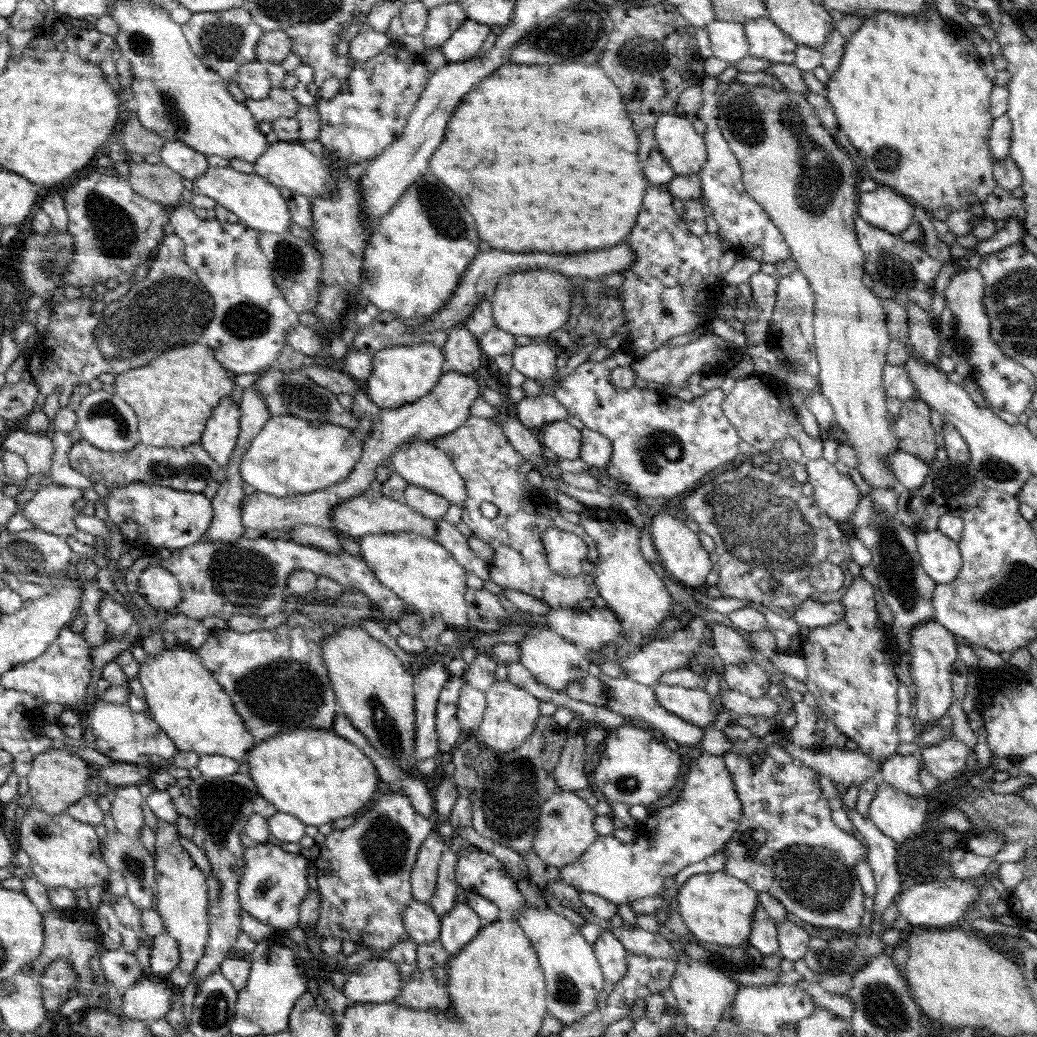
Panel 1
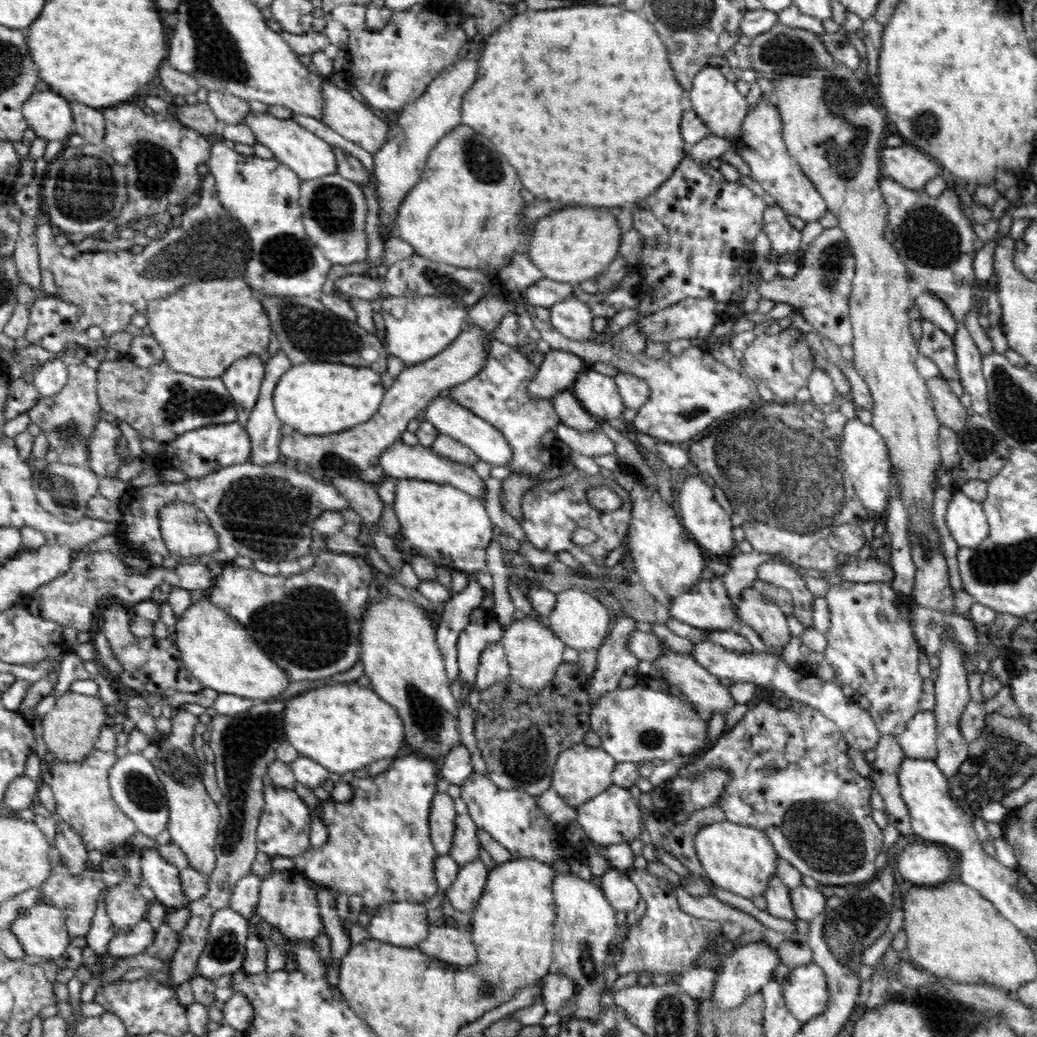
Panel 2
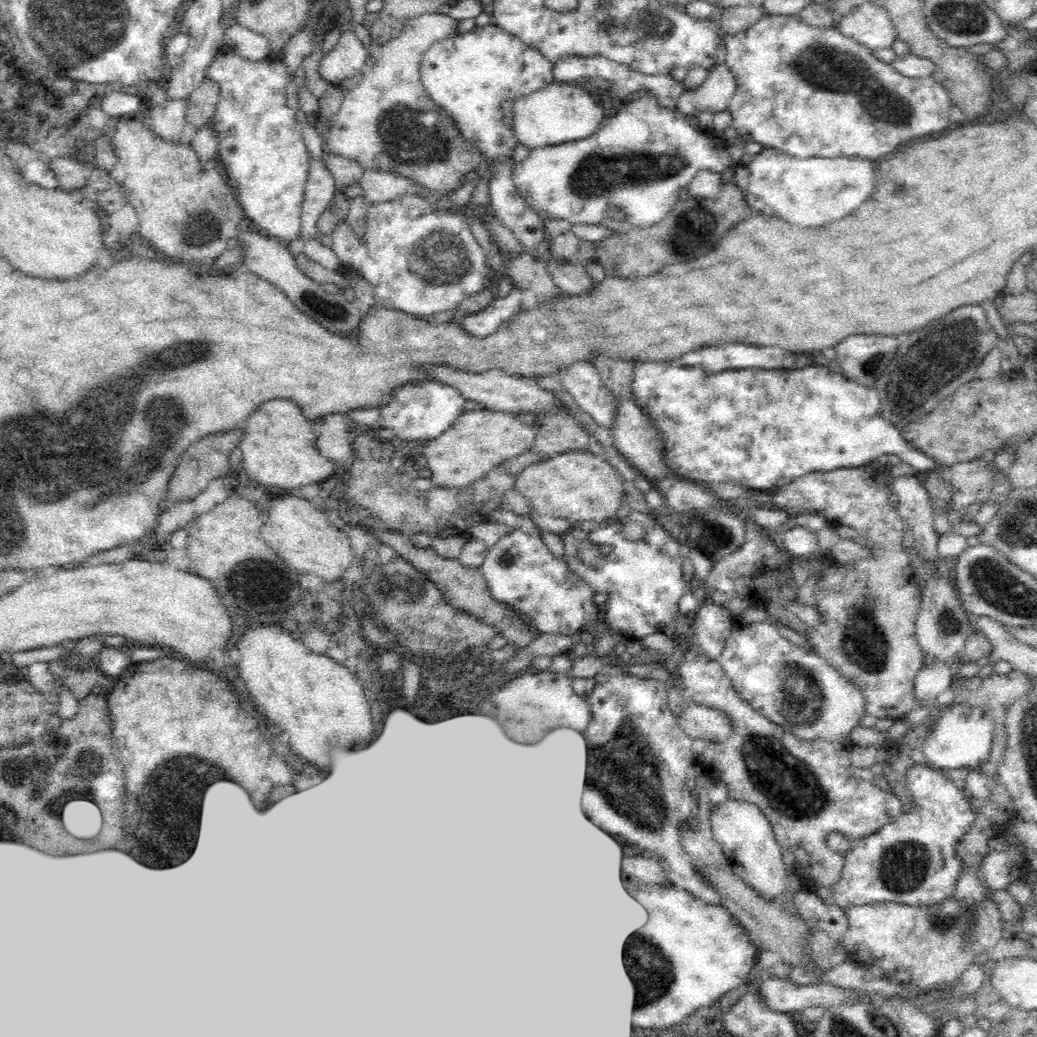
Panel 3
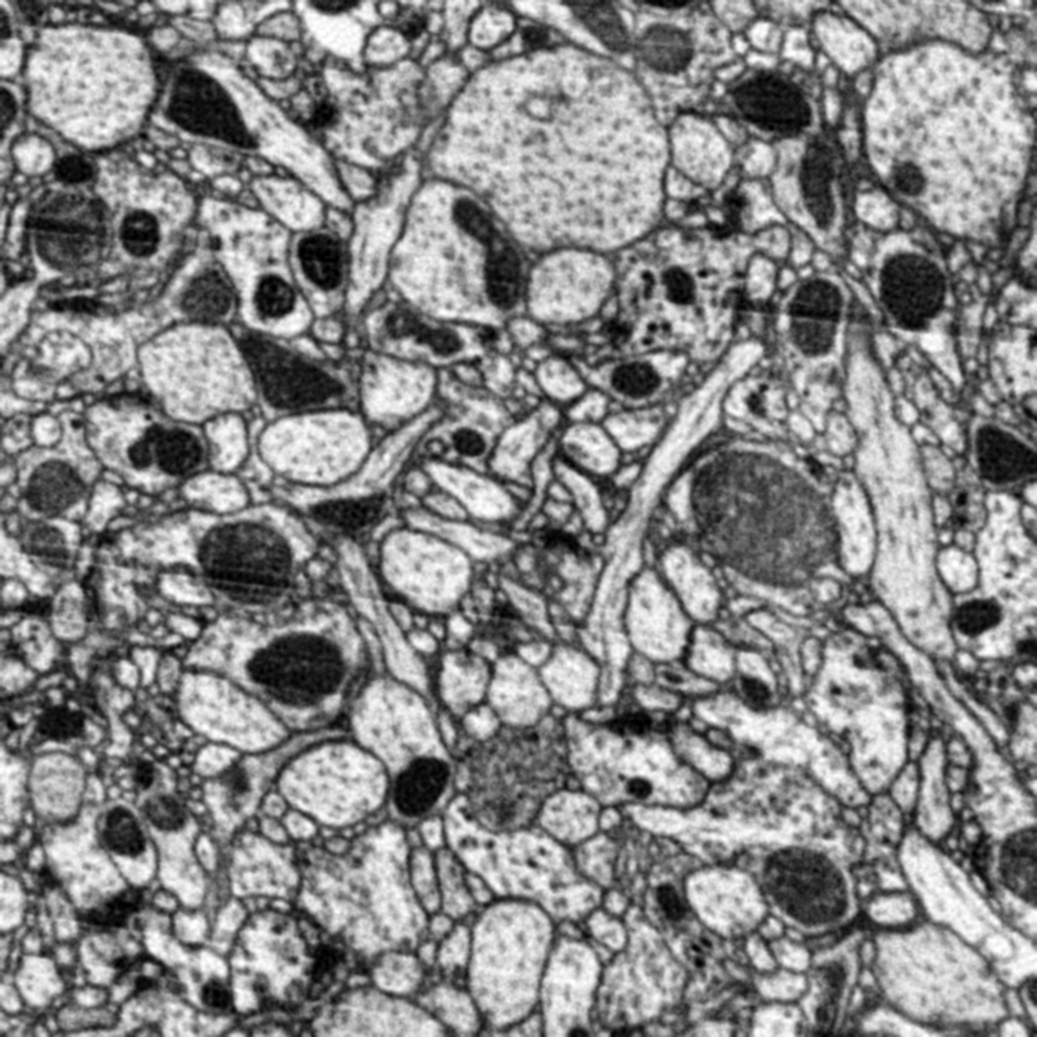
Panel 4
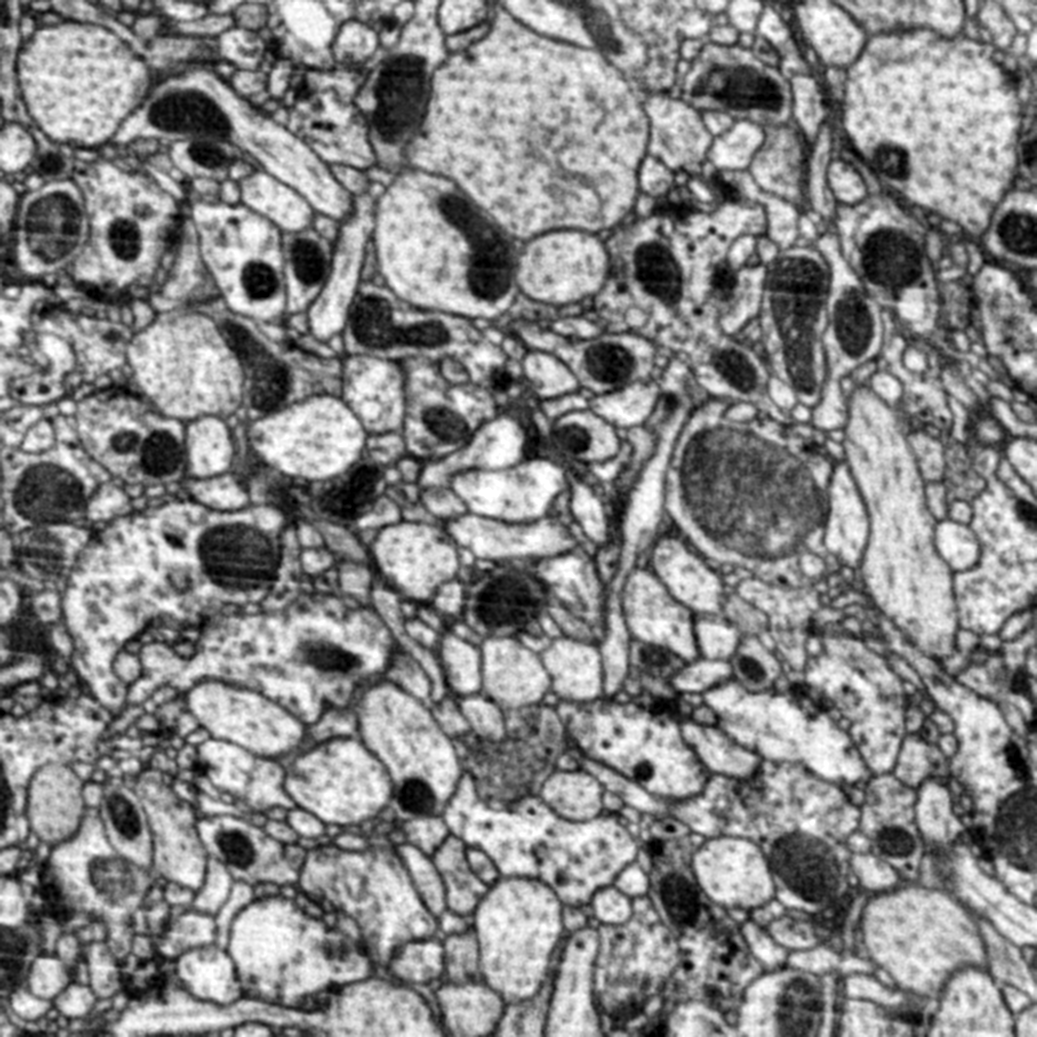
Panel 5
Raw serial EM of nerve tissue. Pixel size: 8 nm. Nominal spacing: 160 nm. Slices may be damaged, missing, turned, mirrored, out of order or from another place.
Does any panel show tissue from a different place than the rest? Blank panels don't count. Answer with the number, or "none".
3

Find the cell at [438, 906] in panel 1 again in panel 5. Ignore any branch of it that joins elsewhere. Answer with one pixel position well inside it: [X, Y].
[465, 890]

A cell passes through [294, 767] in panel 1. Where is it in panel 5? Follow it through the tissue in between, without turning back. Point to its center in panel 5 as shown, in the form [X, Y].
[342, 782]

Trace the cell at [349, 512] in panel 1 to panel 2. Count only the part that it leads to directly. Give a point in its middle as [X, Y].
[418, 463]

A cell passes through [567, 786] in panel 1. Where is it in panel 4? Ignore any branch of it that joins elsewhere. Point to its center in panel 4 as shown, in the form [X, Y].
[603, 635]

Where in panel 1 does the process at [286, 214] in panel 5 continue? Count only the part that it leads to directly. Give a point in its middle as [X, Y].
[258, 203]

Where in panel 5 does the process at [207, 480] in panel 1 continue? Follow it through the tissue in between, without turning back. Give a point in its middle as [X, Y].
[133, 442]

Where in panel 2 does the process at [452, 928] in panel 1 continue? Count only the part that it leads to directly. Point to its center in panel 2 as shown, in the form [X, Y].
[466, 893]

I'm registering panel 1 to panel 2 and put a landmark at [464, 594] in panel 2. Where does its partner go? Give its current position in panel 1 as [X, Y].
[443, 650]

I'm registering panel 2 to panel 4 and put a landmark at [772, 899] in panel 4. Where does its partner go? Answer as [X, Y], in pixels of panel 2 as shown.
[787, 853]

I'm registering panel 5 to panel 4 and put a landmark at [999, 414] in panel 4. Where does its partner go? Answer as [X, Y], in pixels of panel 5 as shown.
[984, 382]

